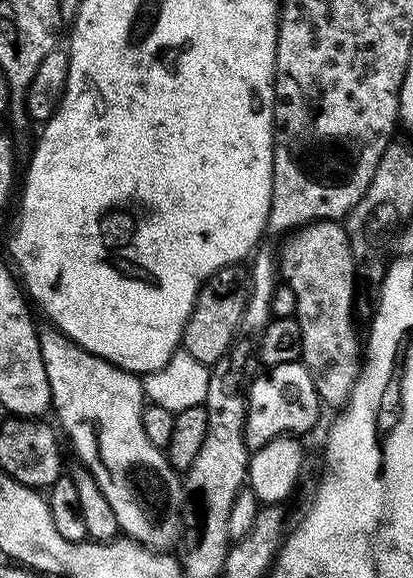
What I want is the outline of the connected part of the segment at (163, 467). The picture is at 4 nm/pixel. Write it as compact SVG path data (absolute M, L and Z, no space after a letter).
M54 327L38 330L41 359L44 360L45 374L48 375L49 391L53 414L59 420L62 436L71 440L75 453L88 461L95 482L101 487L113 515L117 515L120 530L144 548L154 551L171 551L178 546L183 531L185 513L185 485L180 474L170 463L164 450L149 443L143 426L145 396L143 382L136 374L125 371L68 340Z

